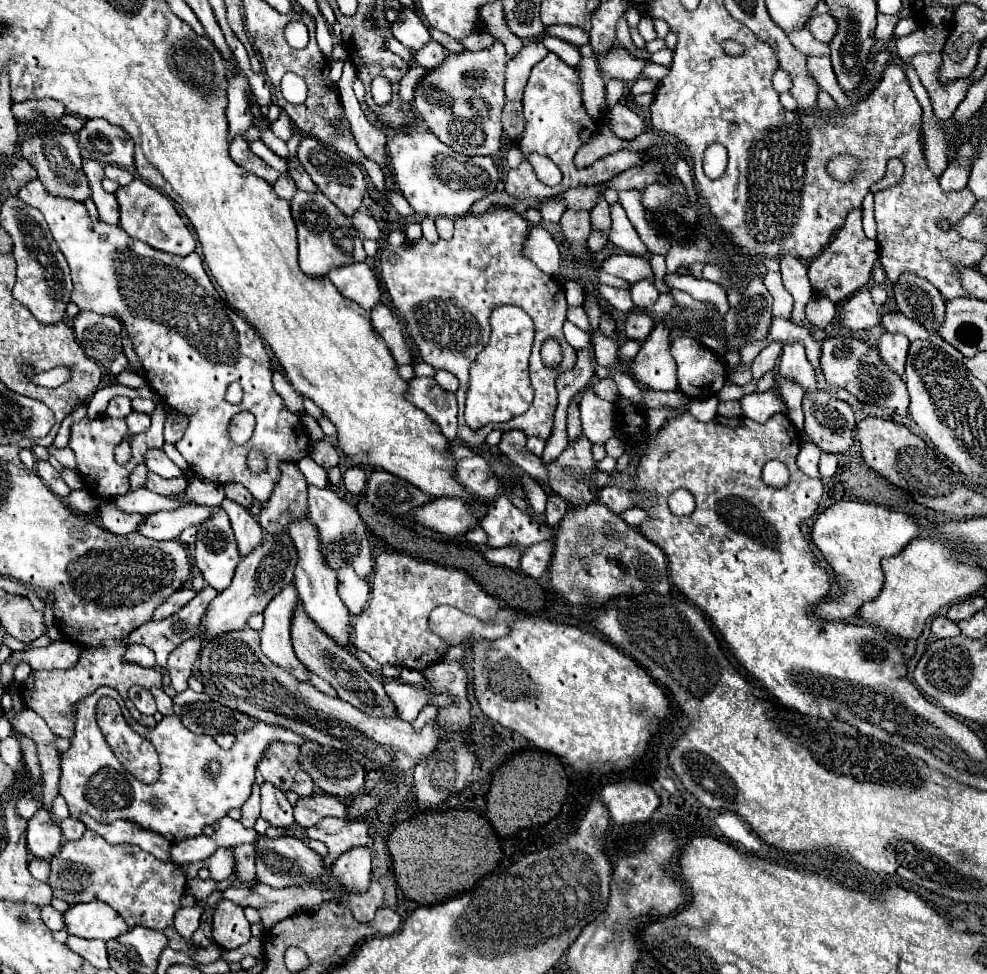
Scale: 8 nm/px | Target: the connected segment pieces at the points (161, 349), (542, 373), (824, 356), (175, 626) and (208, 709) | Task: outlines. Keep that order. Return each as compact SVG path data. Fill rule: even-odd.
M33 179L31 183L27 183L27 187L19 191L19 199L43 213L57 247L67 257L71 279L73 279L71 303L75 303L81 311L93 311L99 315L119 317L123 327L127 329L127 337L133 343L133 349L139 361L145 367L147 383L159 393L159 397L167 405L187 415L189 425L185 429L185 435L175 443L175 447L187 461L189 469L197 477L209 479L219 485L241 483L251 491L251 495L257 501L261 503L267 501L271 497L275 479L279 477L279 463L281 461L297 463L299 459L303 459L309 453L309 437L299 417L287 411L287 407L283 405L283 399L273 389L271 369L269 369L271 363L269 363L269 355L261 337L219 295L219 291L213 287L209 275L203 269L201 257L197 253L181 257L181 255L157 251L143 241L129 237L119 225L93 221L83 203L77 203L75 199L51 195L39 179ZM233 381L237 381L243 387L243 399L241 403L235 403L235 405L225 401L225 391L229 383ZM241 411L249 411L257 419L255 433L243 447L233 445L229 437L225 435L225 429L231 417ZM253 449L263 453L267 459L267 469L261 473L253 473L247 467L247 457L249 457L249 451Z
M493 209L481 215L463 215L455 219L455 235L449 241L439 239L437 243L429 243L425 237L421 237L409 247L393 247L385 243L381 249L381 277L393 305L407 321L407 331L419 347L421 359L435 369L453 373L459 379L459 389L455 393L459 403L457 435L467 447L475 447L475 437L485 439L483 431L473 433L465 425L465 393L469 387L469 365L487 345L491 333L489 313L493 307L503 303L519 305L533 319L537 335L529 361L535 399L527 413L507 423L497 423L497 427L491 429L521 429L525 435L535 435L547 441L557 407L555 377L573 367L573 347L563 339L561 331L567 311L563 287L555 277L545 275L531 259L523 255L521 247L528 234L529 223L521 215L509 209ZM549 337L557 337L563 351L561 363L555 367L547 367L541 359L541 345Z
M831 337L823 341L821 345L821 361L819 367L823 371L823 377L829 385L843 387L847 393L855 395L861 403L877 405L877 407L889 407L897 411L899 415L907 415L909 407L909 393L905 383L899 375L895 375L881 359L877 349L869 347L863 341L851 339L851 337Z
M203 587L195 599L191 599L183 609L179 609L175 615L161 619L161 621L149 621L141 627L137 627L127 643L143 643L149 649L153 649L157 657L157 667L167 667L167 657L173 649L179 647L181 641L189 639L199 631L201 619L209 607L209 603L215 599L217 591L213 587Z
M209 701L209 703L189 703L183 707L183 715L181 721L187 729L195 731L195 733L203 733L203 735L219 735L219 733L243 733L247 729L251 729L255 723L259 723L259 719L249 717L237 709L231 709L227 705L221 705L217 701Z

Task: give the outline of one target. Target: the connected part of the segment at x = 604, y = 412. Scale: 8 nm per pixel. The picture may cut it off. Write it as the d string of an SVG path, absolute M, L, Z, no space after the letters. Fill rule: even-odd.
M591 389L585 391L581 403L581 423L583 433L593 445L603 445L615 433L615 413L609 401L599 399Z

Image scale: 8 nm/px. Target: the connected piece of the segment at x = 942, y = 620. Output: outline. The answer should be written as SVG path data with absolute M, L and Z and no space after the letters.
M937 617L937 619L933 619L933 623L931 623L931 633L933 633L933 635L937 635L939 639L961 635L961 631L959 631L957 623L949 621L947 617Z

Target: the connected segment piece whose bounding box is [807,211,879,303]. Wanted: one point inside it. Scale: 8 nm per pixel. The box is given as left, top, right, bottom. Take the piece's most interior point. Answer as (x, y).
(845, 266)

